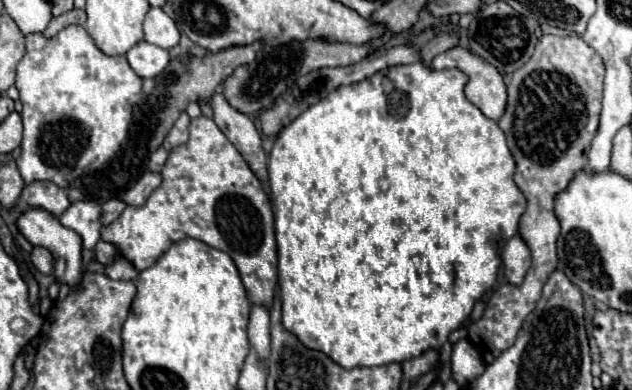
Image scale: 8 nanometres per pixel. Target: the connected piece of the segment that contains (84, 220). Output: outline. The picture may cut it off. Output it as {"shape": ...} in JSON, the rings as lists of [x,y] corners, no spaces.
{"shape":[[[77,201],[59,217],[59,223],[79,233],[85,249],[93,249],[95,243],[99,241],[99,231],[101,231],[99,215],[101,215],[101,207],[97,203]]]}

